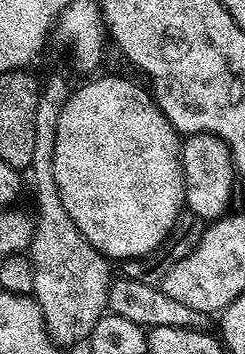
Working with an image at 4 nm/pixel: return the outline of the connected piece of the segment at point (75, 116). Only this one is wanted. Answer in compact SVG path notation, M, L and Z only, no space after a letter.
M101 76L98 80L83 85L82 88L78 87L69 97L67 106L63 106L63 114L59 114L59 130L55 134L53 169L59 198L63 198L63 210L71 214L71 222L79 226L83 238L87 238L89 245L113 262L133 260L137 256L146 256L149 252L154 252L173 229L173 223L177 221L177 215L182 212L185 202L185 176L181 172L182 137L171 126L171 122L167 122L167 118L159 110L152 95L144 87L142 88L137 84L132 84L129 80L124 80L121 76Z

